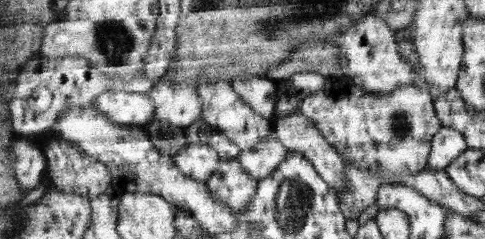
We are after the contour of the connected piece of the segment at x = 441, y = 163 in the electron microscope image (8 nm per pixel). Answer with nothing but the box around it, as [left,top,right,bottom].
[428,126,469,170]

